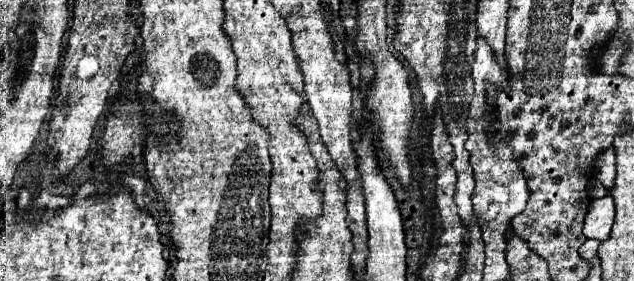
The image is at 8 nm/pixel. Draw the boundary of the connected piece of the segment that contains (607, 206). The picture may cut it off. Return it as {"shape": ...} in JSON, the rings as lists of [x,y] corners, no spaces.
{"shape":[[[596,198],[590,204],[590,210],[584,218],[584,236],[606,240],[614,222],[614,204],[612,198]]]}

